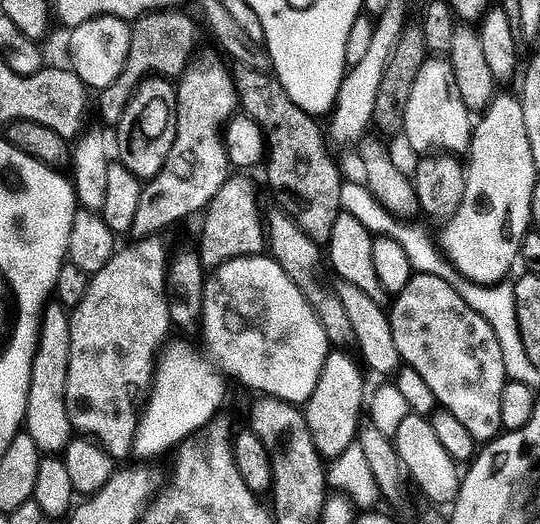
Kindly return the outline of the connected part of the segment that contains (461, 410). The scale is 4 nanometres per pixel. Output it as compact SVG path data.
M415 273L401 290L389 311L390 325L396 348L403 363L416 371L432 390L437 403L459 419L468 434L479 444L490 443L503 431L501 423L501 399L504 386L509 383L500 340L492 326L473 310L453 286L434 275Z

